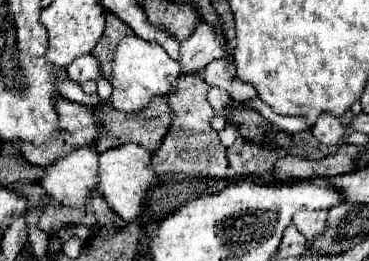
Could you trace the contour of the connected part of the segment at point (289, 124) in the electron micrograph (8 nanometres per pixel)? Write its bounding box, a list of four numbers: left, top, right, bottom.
[247,97,309,135]

